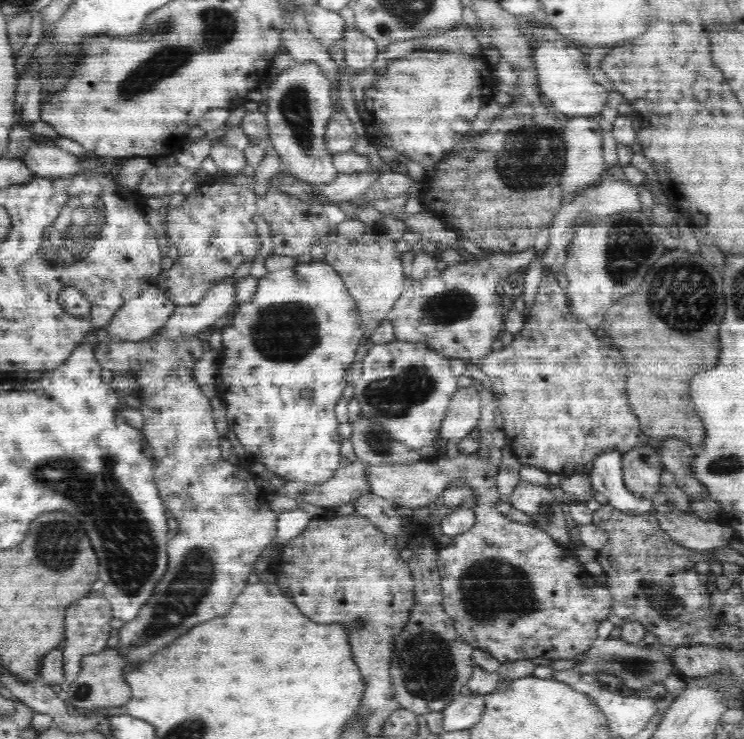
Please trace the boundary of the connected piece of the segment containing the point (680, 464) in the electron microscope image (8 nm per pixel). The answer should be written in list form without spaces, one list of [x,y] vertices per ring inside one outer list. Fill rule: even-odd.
[[[670,438],[659,444],[660,459],[665,469],[669,471],[675,478],[677,486],[685,492],[690,500],[702,500],[710,498],[708,489],[702,485],[702,482],[695,478],[695,474],[691,472],[690,463],[694,456],[690,454],[691,448],[688,448],[686,442]]]

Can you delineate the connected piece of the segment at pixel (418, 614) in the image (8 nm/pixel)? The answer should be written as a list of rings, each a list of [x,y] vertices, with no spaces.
[[[428,540],[424,546],[420,546],[420,554],[414,560],[406,562],[406,566],[410,567],[414,579],[415,606],[409,613],[402,634],[396,639],[389,666],[394,697],[399,702],[399,706],[417,714],[441,711],[448,707],[453,702],[453,698],[460,694],[462,686],[467,684],[475,666],[472,660],[474,648],[468,646],[468,643],[459,637],[457,630],[453,627],[454,621],[446,615],[442,606],[441,573],[438,562],[438,550],[436,550],[436,544],[432,540]]]

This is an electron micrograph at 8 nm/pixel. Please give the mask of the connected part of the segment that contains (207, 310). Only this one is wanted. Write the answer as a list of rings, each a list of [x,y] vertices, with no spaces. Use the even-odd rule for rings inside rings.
[[[234,275],[220,280],[214,288],[208,290],[208,294],[194,306],[176,306],[169,322],[158,332],[168,337],[190,335],[198,332],[202,334],[214,322],[228,314],[231,306],[235,304],[236,290]]]

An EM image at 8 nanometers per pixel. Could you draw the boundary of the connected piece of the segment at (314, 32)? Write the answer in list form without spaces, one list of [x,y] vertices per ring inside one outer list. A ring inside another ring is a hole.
[[[316,4],[308,8],[306,21],[311,36],[323,47],[343,39],[346,31],[345,22],[337,10],[328,10]]]

